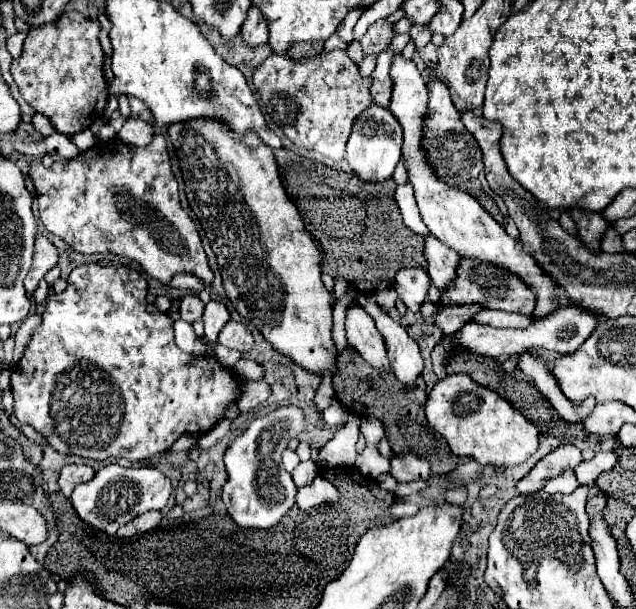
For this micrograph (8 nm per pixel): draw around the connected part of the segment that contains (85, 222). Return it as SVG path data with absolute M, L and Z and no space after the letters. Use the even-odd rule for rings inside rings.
M161 133L147 147L101 141L75 159L53 163L49 169L41 161L33 161L29 177L35 185L43 225L75 251L123 255L165 285L177 273L195 275L205 285L213 283L195 223L181 209L167 141Z

